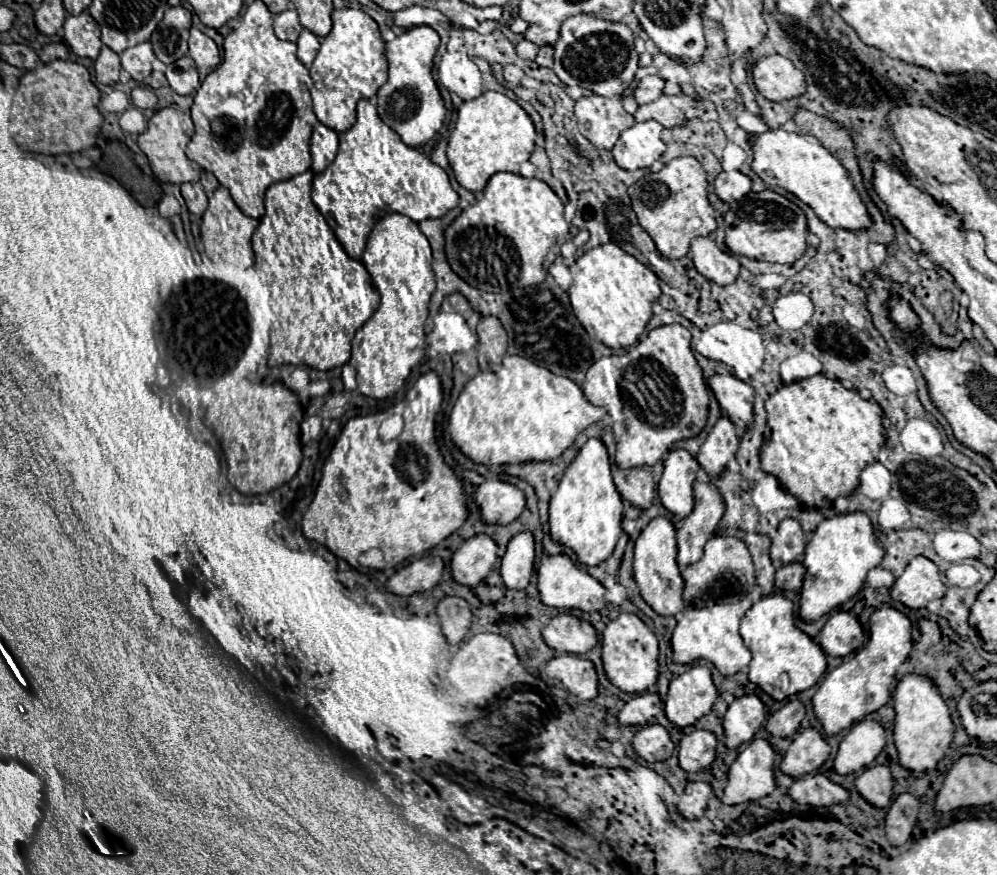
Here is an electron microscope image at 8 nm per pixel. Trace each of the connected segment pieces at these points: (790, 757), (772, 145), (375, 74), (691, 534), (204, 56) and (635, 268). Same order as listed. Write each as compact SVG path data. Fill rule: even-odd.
M809 727L793 739L787 753L783 755L779 769L789 777L803 777L815 773L829 757L829 751L831 749L821 733Z
M767 129L765 133L751 133L749 145L753 149L751 169L763 179L767 187L777 185L793 193L797 199L807 203L829 227L865 229L871 225L871 217L853 189L849 173L815 137L785 129Z
M345 7L341 11L333 11L331 17L333 29L323 37L317 59L311 65L311 99L317 119L329 129L341 133L355 123L357 101L375 97L377 89L387 81L387 59L379 27L365 11Z
M695 481L693 485L695 507L691 515L683 519L679 531L679 567L687 567L695 563L703 555L703 545L709 537L713 537L723 511L725 503L717 491L717 487L709 481Z
M191 27L189 57L195 61L197 67L205 67L205 69L215 69L221 61L221 55L219 55L215 41L195 27Z
M613 243L599 245L595 249L589 249L585 255L581 255L575 261L575 265L571 267L571 275L573 275L573 285L569 289L569 299L571 299L573 313L575 313L577 321L583 325L583 329L593 339L599 339L601 343L605 343L611 349L627 349L633 343L637 343L639 335L645 331L645 325L649 323L649 319L653 315L651 307L661 295L657 275L651 269L647 269L643 263L639 263L633 255L621 251L621 247L617 247Z

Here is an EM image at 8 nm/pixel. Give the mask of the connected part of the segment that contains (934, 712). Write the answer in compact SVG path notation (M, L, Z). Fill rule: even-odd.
M907 675L895 689L895 747L899 763L909 771L931 771L943 759L945 749L953 741L953 721L949 707L941 699L931 679L923 675Z

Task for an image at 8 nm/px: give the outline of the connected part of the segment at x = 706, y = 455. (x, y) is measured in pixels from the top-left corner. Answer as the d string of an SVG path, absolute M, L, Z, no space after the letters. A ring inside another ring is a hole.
M721 417L713 431L707 435L705 443L701 445L697 463L711 479L717 479L727 469L729 461L735 457L737 447L739 437L735 425L727 417Z

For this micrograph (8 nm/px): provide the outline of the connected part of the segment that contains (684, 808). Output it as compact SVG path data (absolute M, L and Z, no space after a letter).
M703 781L689 783L685 787L685 793L681 795L681 799L677 803L679 813L685 819L699 819L707 809L707 801L709 801L711 793L713 793L711 787L707 783L703 783Z

